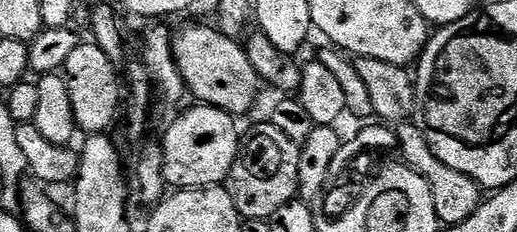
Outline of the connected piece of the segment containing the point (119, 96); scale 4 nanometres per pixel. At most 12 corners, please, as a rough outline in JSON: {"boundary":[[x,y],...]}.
{"boundary":[[93,41],[64,77],[83,135],[105,134],[124,102],[119,67]]}

